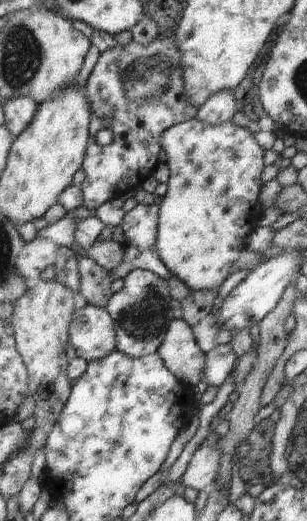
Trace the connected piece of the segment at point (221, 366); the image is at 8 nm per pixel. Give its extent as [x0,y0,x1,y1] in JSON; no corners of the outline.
[202,344,237,389]

